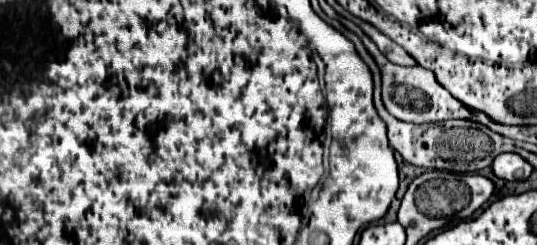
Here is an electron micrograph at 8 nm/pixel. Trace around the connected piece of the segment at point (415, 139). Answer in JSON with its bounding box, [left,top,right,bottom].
[379,110,515,174]

